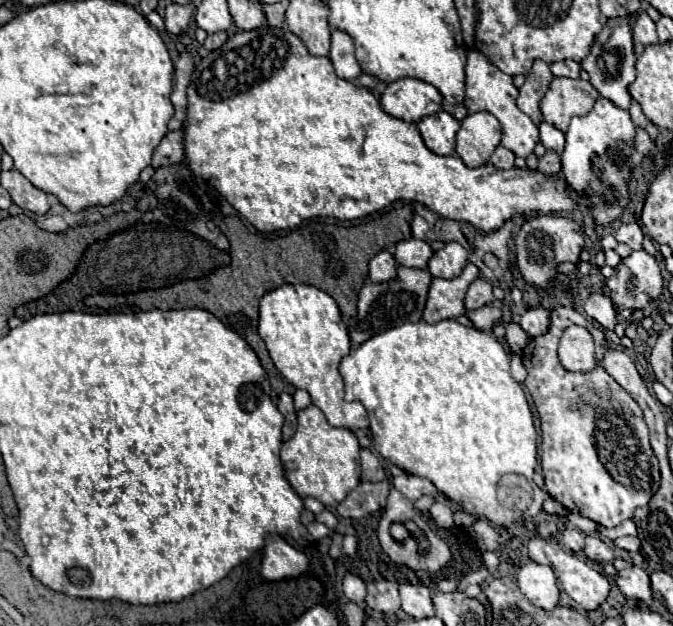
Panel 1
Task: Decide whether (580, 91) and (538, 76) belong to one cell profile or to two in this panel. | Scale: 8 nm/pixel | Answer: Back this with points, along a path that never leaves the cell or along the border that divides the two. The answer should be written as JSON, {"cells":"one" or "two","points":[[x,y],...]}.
{"cells":"two","points":[[543,121],[540,102],[546,95],[546,92],[548,92],[548,88],[550,88],[550,84],[555,77]]}

